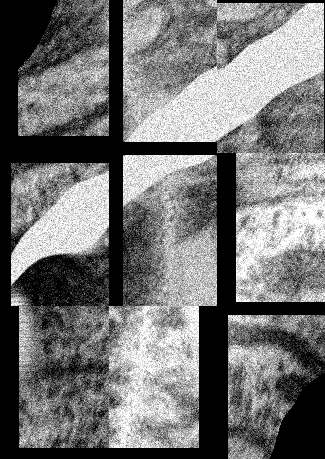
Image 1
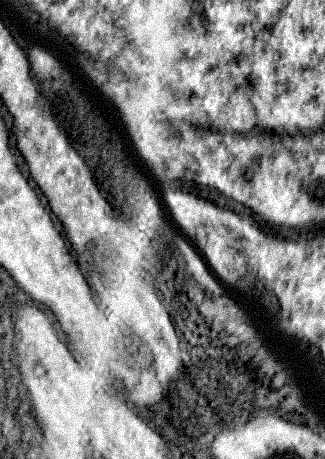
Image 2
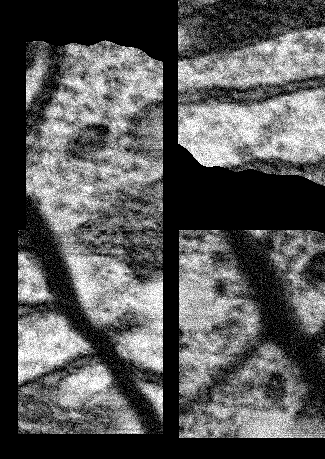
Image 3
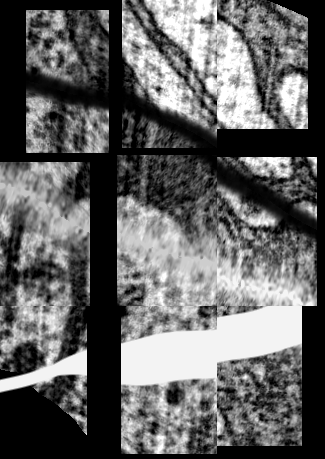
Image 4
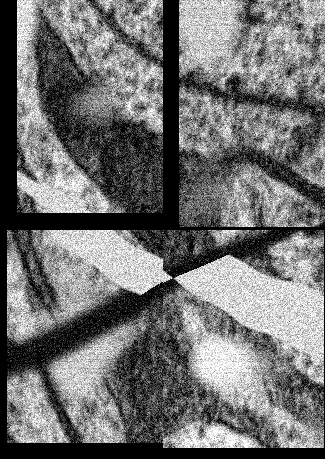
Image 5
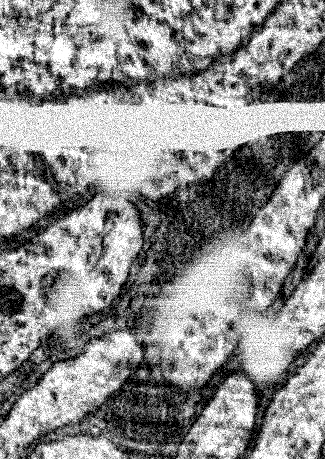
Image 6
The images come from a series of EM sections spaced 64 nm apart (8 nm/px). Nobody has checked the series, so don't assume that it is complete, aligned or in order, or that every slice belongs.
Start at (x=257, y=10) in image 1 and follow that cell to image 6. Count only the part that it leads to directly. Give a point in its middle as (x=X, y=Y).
(x=217, y=439)

